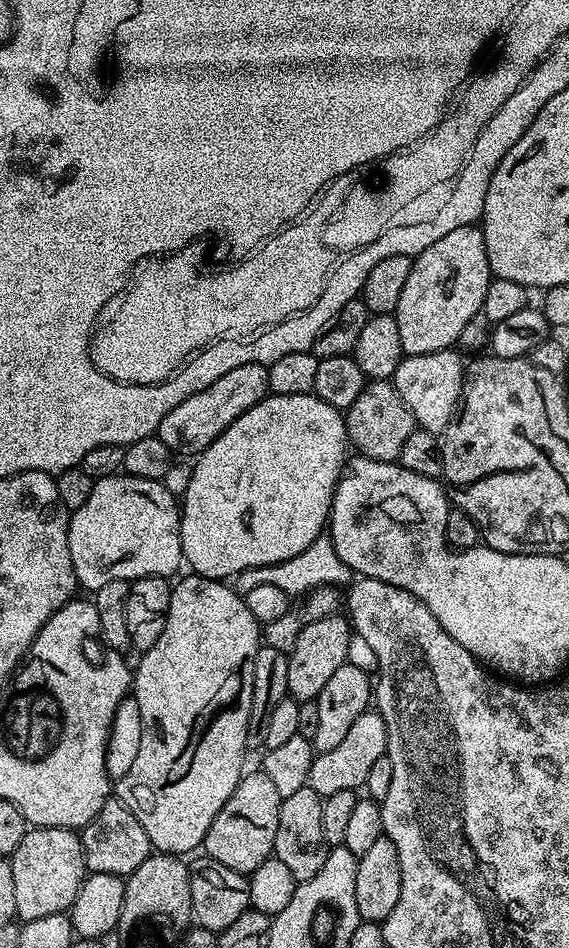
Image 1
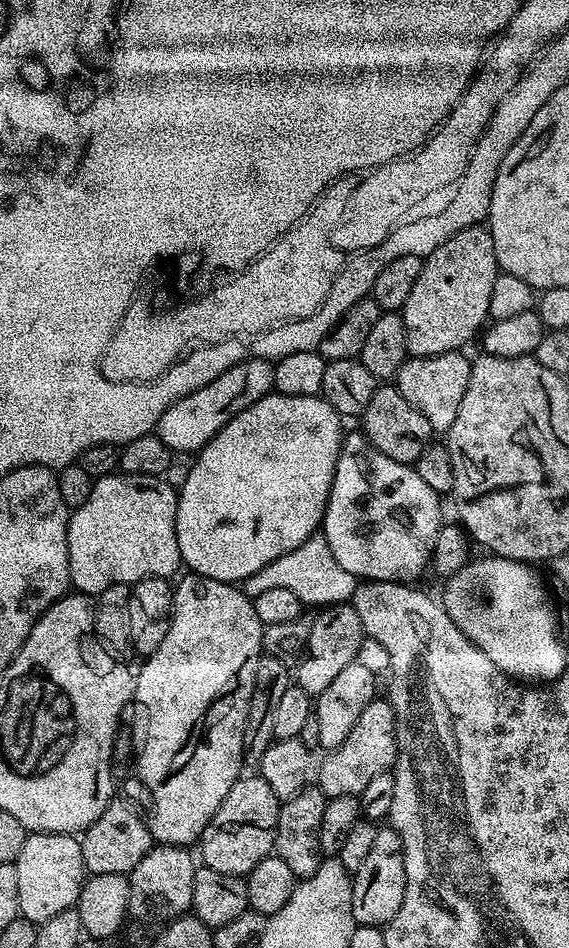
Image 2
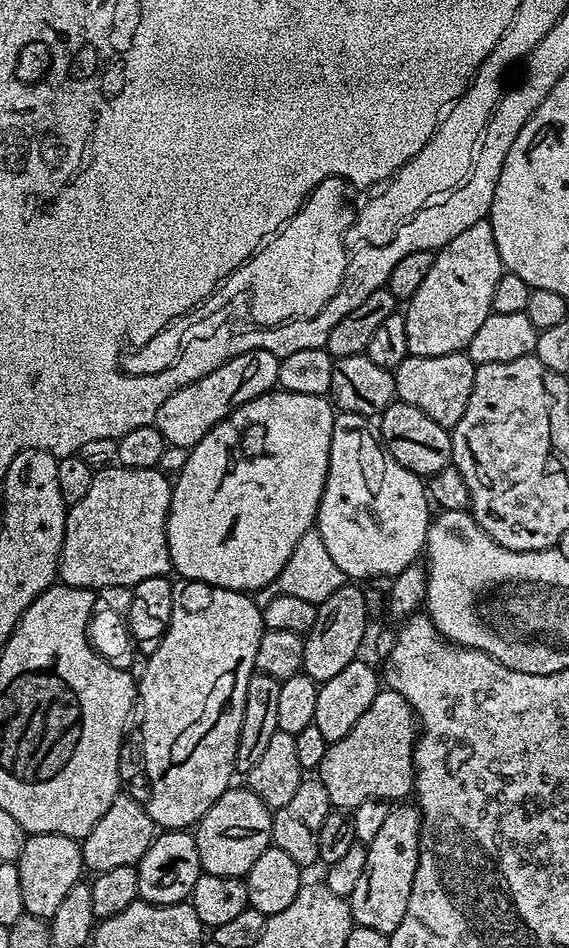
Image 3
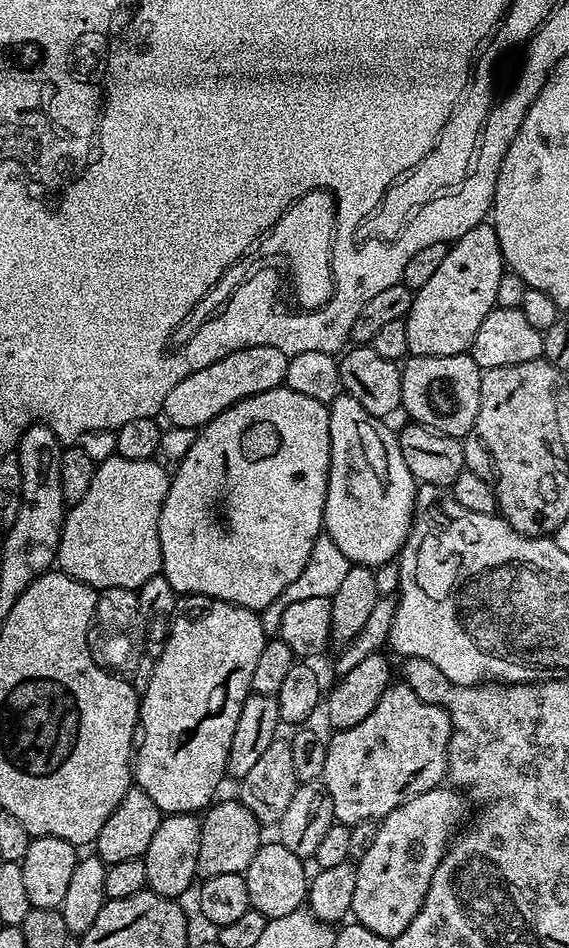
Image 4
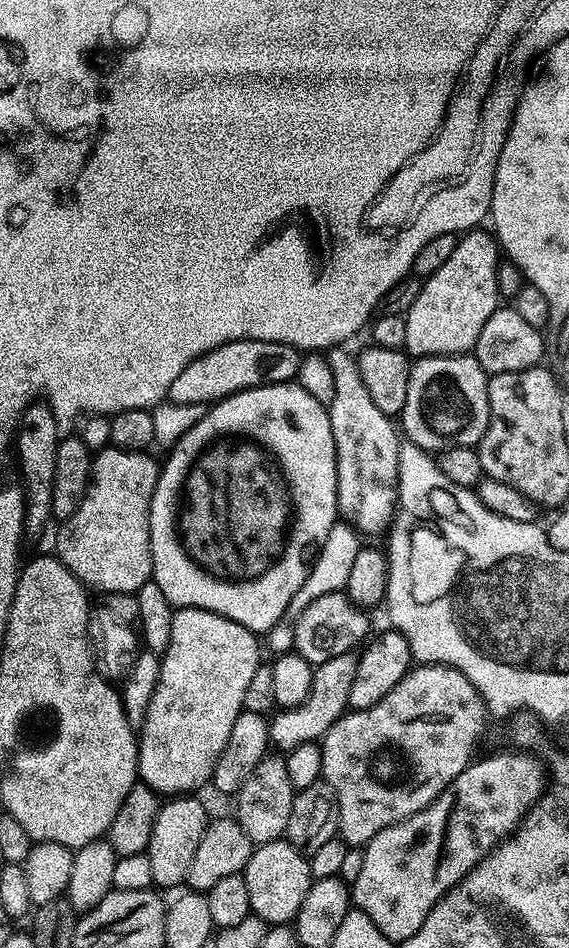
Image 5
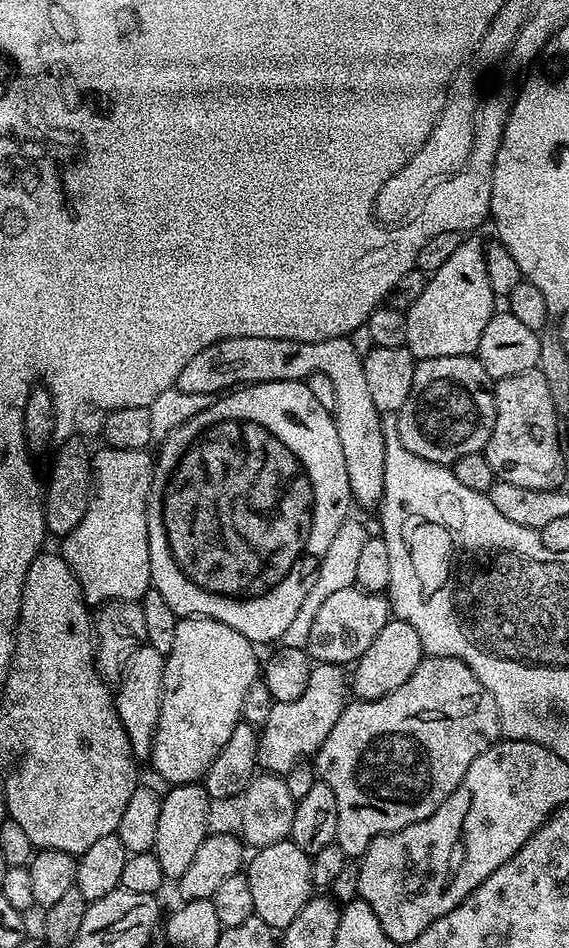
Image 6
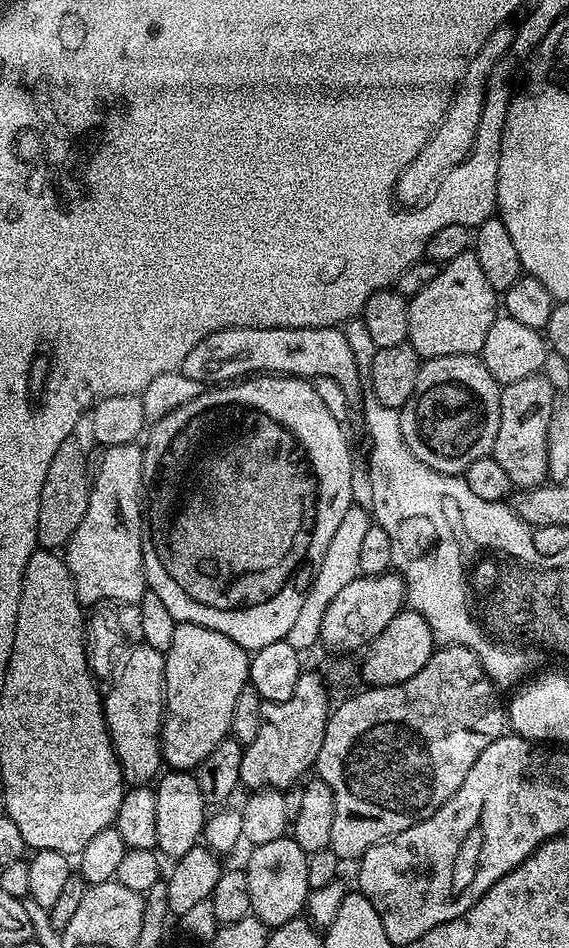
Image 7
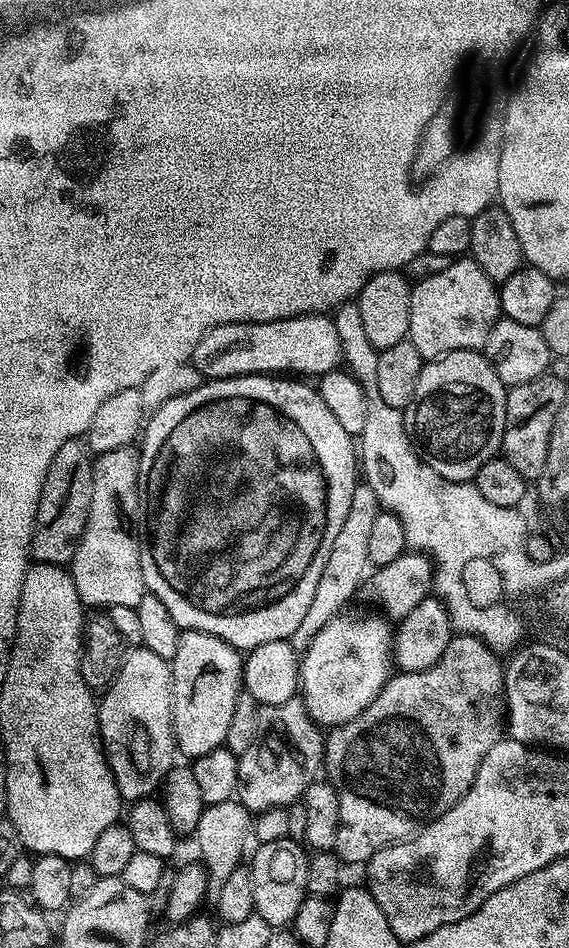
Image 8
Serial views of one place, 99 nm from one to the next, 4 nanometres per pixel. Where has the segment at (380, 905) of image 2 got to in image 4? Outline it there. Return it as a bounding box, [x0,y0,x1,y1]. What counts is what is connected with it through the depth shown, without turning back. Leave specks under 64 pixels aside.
[353,786,459,900]

